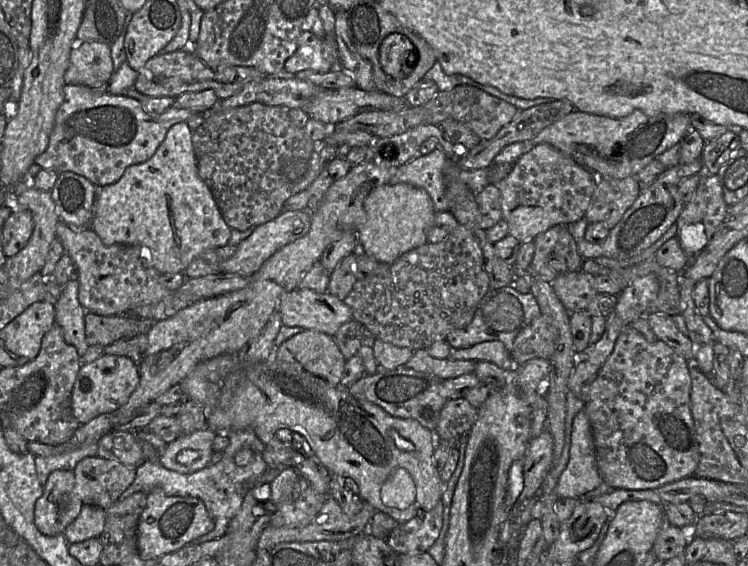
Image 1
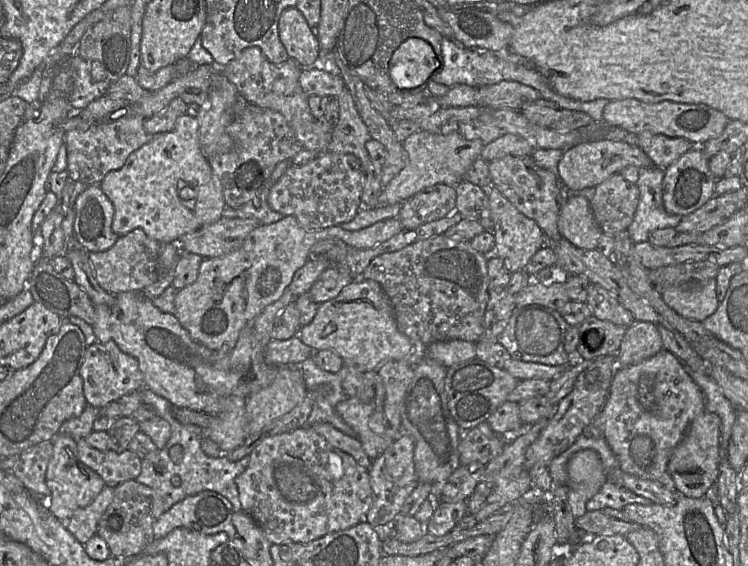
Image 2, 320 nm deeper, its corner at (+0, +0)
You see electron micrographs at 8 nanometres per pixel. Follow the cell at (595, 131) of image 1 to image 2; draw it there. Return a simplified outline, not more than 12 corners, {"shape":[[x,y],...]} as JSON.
{"shape":[[610,101],[603,123],[638,135],[719,137],[730,119],[704,104]]}

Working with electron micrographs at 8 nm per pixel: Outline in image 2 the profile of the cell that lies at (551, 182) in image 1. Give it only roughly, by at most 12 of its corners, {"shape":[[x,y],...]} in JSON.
{"shape":[[494,185],[493,254],[523,270],[545,235]]}

